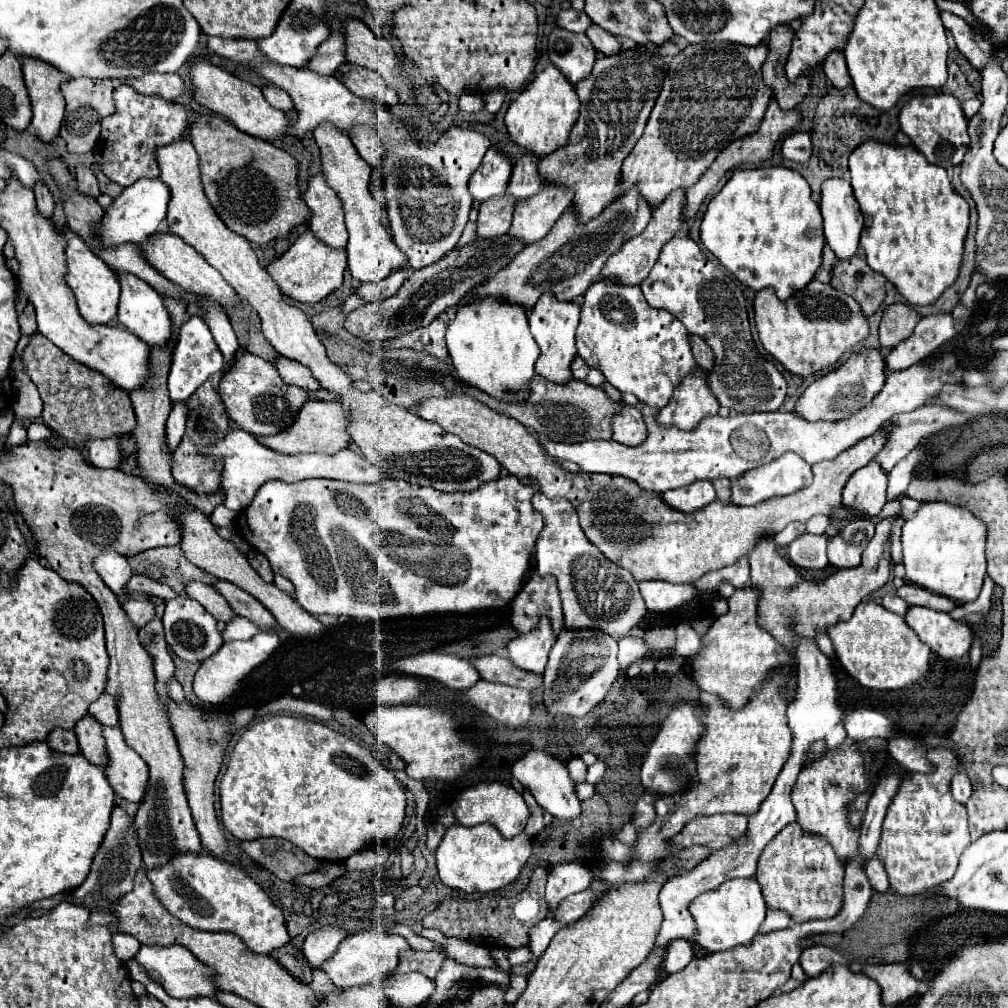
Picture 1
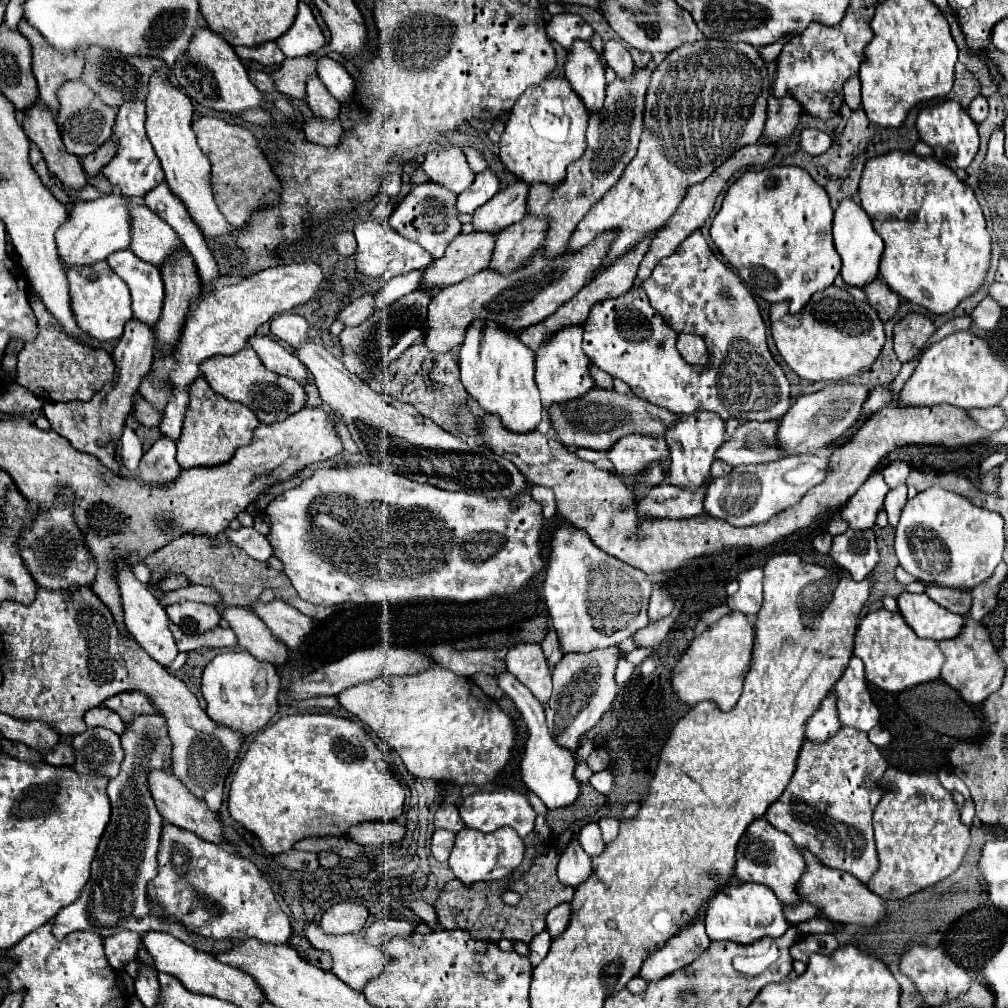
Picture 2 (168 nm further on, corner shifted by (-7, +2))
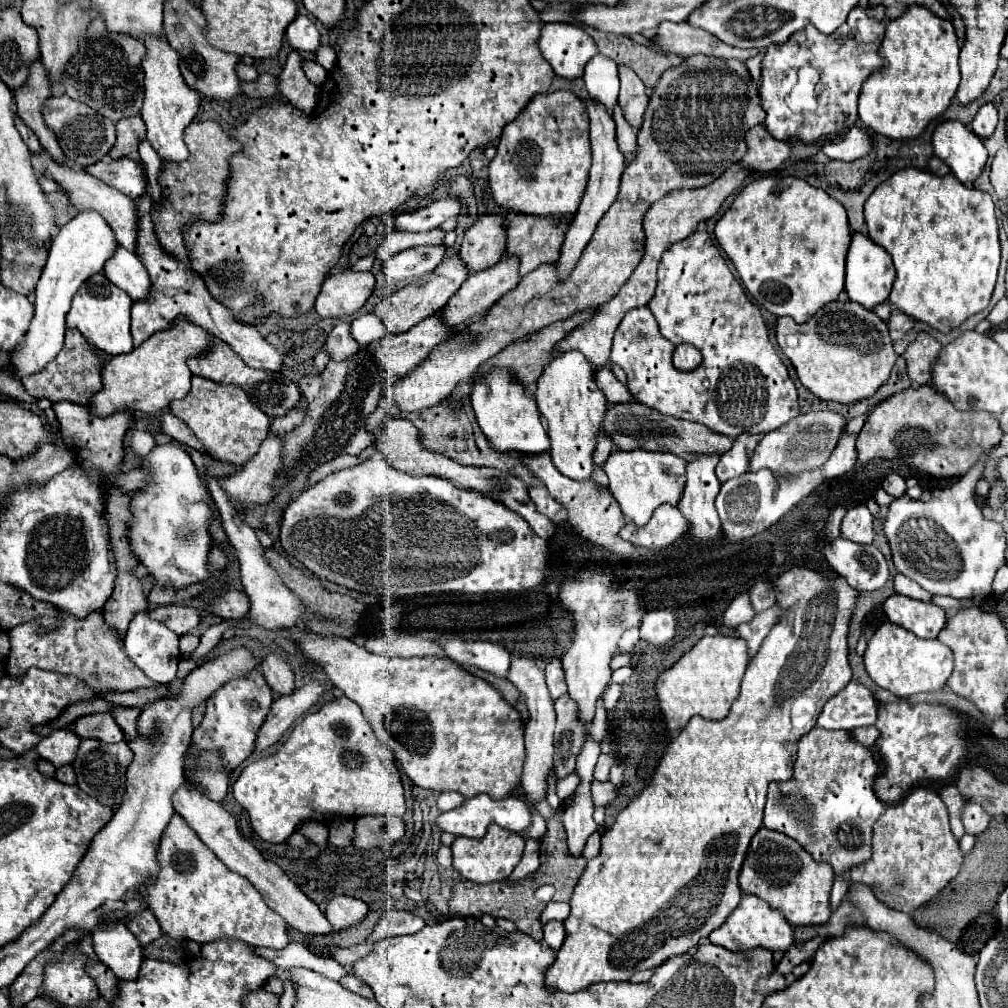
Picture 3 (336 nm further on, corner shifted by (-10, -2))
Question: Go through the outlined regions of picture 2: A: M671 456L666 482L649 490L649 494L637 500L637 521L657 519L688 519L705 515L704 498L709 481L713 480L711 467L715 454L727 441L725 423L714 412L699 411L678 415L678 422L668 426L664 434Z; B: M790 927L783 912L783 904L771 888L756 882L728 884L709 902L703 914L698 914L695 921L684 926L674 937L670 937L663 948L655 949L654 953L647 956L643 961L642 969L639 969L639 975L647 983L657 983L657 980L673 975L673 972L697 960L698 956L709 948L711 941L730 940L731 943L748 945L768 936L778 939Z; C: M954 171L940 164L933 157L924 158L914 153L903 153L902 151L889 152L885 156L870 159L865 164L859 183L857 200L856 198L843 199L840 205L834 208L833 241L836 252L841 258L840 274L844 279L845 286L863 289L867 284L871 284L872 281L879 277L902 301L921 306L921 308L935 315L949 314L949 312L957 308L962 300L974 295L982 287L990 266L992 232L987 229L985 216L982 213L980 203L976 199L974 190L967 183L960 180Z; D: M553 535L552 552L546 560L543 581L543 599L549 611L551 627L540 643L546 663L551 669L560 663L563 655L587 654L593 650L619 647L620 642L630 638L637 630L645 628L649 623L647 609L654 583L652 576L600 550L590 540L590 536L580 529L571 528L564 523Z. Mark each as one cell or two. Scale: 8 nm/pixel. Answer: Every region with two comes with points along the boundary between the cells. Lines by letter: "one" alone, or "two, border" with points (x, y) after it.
A: two, border (666, 482), (689, 491), (695, 491), (705, 486)
B: two, border (703, 913), (705, 933), (711, 940)
C: two, border (857, 199), (869, 218), (871, 226), (879, 235), (884, 245), (879, 261), (879, 276)
D: two, border (551, 627), (556, 633), (562, 655)

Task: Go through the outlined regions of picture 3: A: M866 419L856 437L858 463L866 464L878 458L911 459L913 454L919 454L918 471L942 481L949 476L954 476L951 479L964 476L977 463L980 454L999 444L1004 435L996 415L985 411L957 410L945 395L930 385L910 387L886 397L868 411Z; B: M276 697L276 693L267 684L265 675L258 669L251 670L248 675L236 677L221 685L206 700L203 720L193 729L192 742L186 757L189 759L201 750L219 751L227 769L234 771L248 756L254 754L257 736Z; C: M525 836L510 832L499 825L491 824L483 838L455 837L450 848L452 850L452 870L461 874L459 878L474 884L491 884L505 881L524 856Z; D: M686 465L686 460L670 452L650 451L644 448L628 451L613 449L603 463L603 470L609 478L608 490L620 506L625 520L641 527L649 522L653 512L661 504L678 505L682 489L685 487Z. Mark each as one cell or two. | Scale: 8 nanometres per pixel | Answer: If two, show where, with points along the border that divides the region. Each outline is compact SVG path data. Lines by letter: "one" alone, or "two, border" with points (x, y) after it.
A: one
B: one
C: one
D: one

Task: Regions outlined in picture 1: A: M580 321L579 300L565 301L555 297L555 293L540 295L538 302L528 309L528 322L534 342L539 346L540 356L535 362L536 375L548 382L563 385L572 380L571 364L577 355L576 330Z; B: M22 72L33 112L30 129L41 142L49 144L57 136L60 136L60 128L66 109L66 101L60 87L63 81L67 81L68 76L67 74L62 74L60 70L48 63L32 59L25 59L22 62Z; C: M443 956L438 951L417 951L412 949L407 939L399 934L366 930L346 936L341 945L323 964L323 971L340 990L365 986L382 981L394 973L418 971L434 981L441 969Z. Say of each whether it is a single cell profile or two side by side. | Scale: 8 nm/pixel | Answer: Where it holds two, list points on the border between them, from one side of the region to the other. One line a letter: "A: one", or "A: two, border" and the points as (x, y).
A: one
B: one
C: two, border (411, 949), (406, 950), (399, 958), (396, 972)

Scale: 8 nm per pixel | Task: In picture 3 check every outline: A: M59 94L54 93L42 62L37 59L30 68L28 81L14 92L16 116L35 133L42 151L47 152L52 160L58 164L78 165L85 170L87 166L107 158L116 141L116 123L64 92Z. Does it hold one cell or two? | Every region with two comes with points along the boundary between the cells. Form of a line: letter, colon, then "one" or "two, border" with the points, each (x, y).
A: two, border (54, 93), (42, 104), (42, 117), (44, 123), (54, 133), (68, 162)

